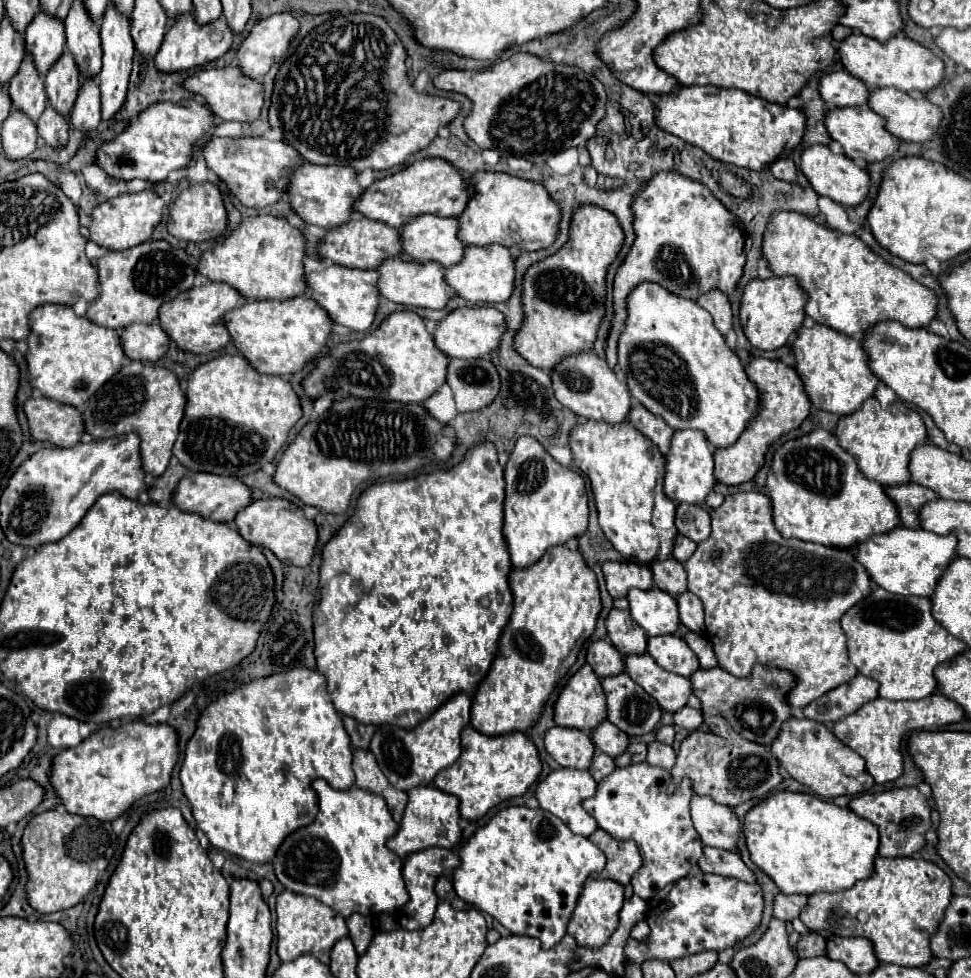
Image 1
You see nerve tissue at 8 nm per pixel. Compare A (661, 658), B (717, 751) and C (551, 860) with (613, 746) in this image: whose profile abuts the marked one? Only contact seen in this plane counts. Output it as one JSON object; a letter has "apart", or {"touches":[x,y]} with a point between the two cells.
{"A":"apart","B":"apart","C":"apart"}

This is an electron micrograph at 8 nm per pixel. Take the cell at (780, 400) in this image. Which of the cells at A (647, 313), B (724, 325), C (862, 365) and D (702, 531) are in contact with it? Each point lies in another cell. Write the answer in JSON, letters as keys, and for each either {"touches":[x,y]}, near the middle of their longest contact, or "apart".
{"A":{"touches":[751,415]},"B":"apart","C":{"touches":[803,385]},"D":"apart"}

